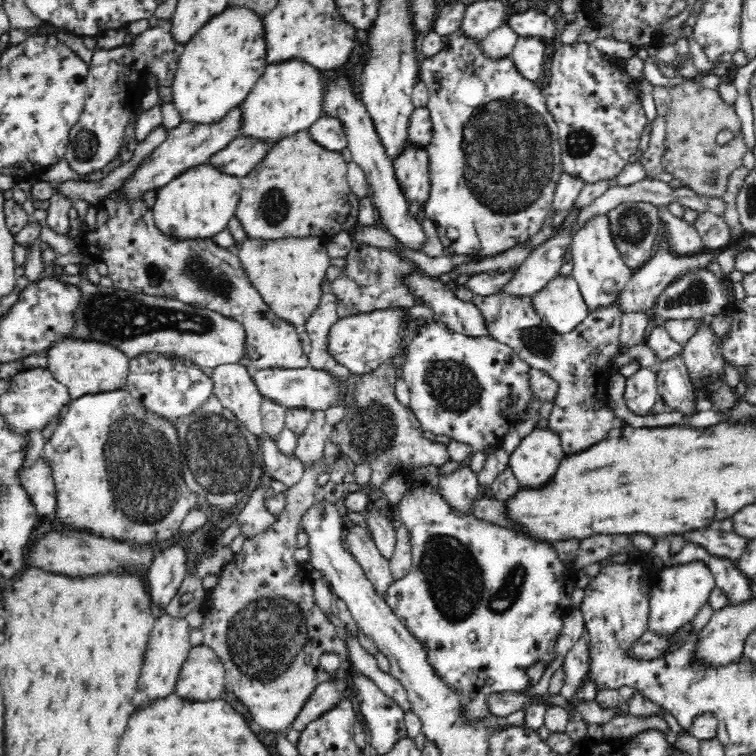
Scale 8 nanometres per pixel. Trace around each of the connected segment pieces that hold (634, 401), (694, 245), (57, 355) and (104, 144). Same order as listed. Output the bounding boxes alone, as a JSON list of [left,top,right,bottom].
[[623,368,660,415],[658,205,706,255],[46,335,130,399],[65,19,185,175]]

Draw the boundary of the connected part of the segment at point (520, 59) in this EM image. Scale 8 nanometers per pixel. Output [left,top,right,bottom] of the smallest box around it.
[510,36,546,81]

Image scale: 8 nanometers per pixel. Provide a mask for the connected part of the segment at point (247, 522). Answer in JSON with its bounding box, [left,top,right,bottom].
[232,470,275,539]

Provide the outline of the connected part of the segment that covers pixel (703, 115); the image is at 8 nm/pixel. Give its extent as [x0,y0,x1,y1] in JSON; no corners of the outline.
[662,78,748,198]

